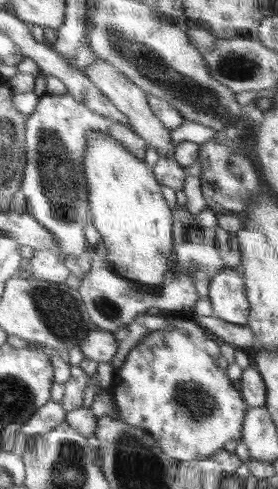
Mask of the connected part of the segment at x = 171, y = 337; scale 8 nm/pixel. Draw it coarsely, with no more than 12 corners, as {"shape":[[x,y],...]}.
{"shape":[[179,329],[107,388],[123,421],[192,461],[242,438],[237,384]]}

